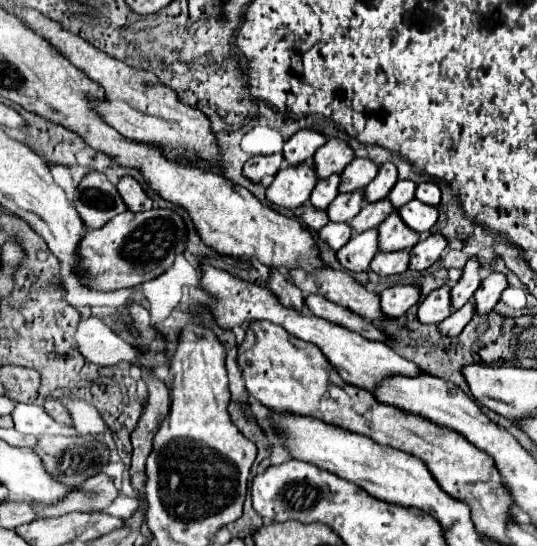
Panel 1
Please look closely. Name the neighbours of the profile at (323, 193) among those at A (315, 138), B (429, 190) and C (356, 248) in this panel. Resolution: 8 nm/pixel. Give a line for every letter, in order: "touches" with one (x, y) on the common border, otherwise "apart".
A: apart
B: apart
C: apart

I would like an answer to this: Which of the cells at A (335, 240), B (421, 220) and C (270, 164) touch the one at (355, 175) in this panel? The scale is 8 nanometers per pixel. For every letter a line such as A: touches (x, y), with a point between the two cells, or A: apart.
A: apart
B: apart
C: apart

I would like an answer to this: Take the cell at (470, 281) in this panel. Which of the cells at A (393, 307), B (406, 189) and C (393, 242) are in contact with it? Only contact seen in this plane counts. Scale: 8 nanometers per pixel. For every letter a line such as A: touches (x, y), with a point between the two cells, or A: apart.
A: apart
B: apart
C: apart

